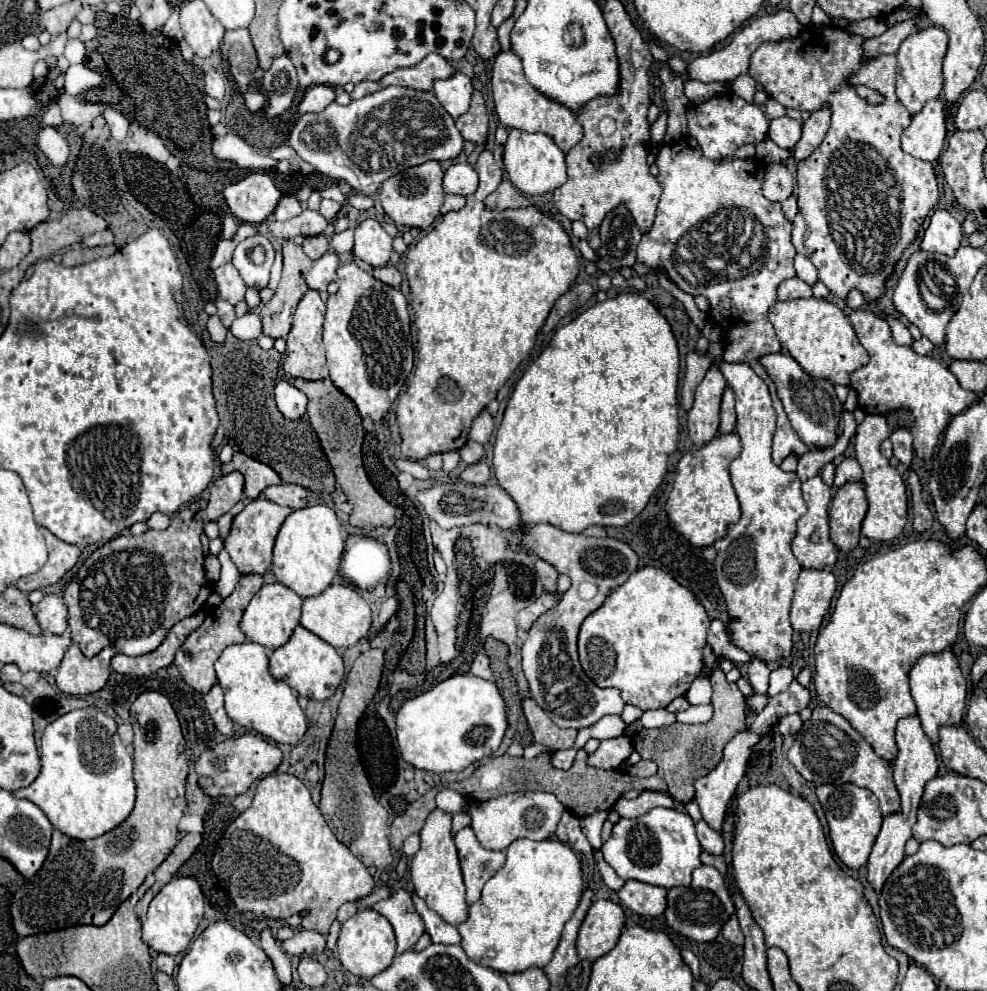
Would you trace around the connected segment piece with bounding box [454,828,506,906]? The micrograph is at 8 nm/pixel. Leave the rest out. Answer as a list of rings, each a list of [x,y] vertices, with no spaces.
[[[462,828],[454,836],[454,842],[458,848],[462,876],[466,884],[466,904],[470,906],[480,898],[484,882],[504,866],[506,854],[482,848],[470,828]]]

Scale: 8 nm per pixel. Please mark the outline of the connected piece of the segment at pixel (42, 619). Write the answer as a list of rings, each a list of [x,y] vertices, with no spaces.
[[[56,594],[44,596],[44,600],[38,606],[34,606],[34,614],[40,628],[48,634],[64,634],[68,630],[66,604]]]

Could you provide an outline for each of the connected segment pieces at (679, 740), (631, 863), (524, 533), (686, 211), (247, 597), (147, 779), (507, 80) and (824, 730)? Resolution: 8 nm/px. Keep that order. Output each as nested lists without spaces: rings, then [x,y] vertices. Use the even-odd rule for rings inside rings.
[[[714,670],[710,676],[714,694],[712,706],[714,716],[706,724],[672,724],[658,730],[642,730],[636,736],[636,750],[642,758],[654,760],[658,764],[658,776],[668,784],[668,794],[678,802],[686,804],[694,798],[694,782],[716,768],[722,758],[724,746],[746,728],[746,700],[736,684],[726,682],[726,676],[720,670]]]
[[[652,808],[634,820],[620,818],[612,828],[610,838],[602,844],[600,852],[606,864],[614,868],[622,880],[638,880],[662,888],[688,886],[692,870],[702,864],[702,846],[696,838],[694,820],[674,808]]]
[[[524,524],[514,534],[518,536],[518,540],[508,542],[510,550],[534,554],[536,558],[552,564],[558,574],[566,574],[572,580],[570,590],[560,598],[560,602],[534,622],[522,646],[522,670],[530,684],[532,698],[560,728],[580,730],[594,726],[608,714],[622,714],[624,702],[620,698],[620,690],[598,688],[584,674],[578,662],[576,640],[584,618],[598,610],[608,594],[624,584],[632,572],[636,572],[636,552],[620,540],[568,534],[552,524]]]
[[[684,138],[678,144],[664,144],[656,156],[656,166],[660,168],[658,182],[662,184],[662,198],[656,210],[656,220],[652,228],[642,236],[638,246],[638,262],[662,270],[666,278],[676,284],[680,290],[692,296],[706,296],[710,300],[710,316],[728,318],[732,330],[724,330],[728,338],[728,346],[724,350],[724,360],[730,364],[748,364],[770,388],[772,406],[778,416],[776,434],[772,442],[772,460],[774,464],[782,464],[788,456],[804,456],[806,452],[822,450],[818,446],[804,444],[798,434],[792,430],[786,412],[782,410],[782,402],[776,396],[774,382],[768,378],[766,370],[760,366],[758,358],[762,354],[780,352],[782,346],[774,334],[774,328],[768,320],[768,310],[776,302],[776,288],[780,282],[792,278],[792,258],[796,254],[790,242],[790,226],[792,222],[782,214],[778,202],[770,202],[762,196],[762,180],[764,180],[764,164],[760,160],[708,160],[704,158],[698,144],[690,142],[692,138]]]
[[[248,574],[248,576],[242,576],[236,590],[218,606],[214,608],[206,618],[204,622],[184,640],[184,644],[178,648],[176,652],[176,658],[174,658],[174,664],[178,666],[184,682],[188,686],[192,686],[196,692],[200,694],[208,694],[210,688],[216,684],[216,672],[214,672],[214,662],[220,658],[222,650],[230,644],[242,644],[246,642],[246,636],[242,634],[240,630],[240,620],[242,620],[242,614],[246,610],[246,606],[250,604],[252,596],[262,588],[262,576],[258,574]]]
[[[144,692],[130,706],[130,722],[134,726],[134,780],[136,780],[136,806],[132,814],[108,834],[94,840],[72,840],[54,830],[50,852],[42,868],[32,876],[12,898],[12,922],[18,936],[34,936],[40,932],[62,930],[70,926],[94,924],[104,926],[118,906],[130,898],[144,878],[154,872],[178,842],[178,820],[184,814],[184,784],[188,776],[188,764],[184,756],[184,736],[176,712],[166,696],[160,692]]]
[[[512,50],[496,54],[496,62],[492,68],[492,96],[494,96],[494,104],[496,104],[496,114],[506,128],[518,128],[518,130],[530,132],[530,134],[534,134],[534,132],[548,134],[564,152],[568,152],[572,146],[576,146],[582,138],[582,126],[580,126],[576,114],[570,108],[566,108],[566,106],[558,104],[556,100],[538,92],[526,80],[526,76],[522,72],[522,60]]]
[[[816,706],[812,718],[804,722],[796,734],[792,748],[788,750],[788,762],[814,784],[840,784],[850,782],[876,794],[884,816],[900,812],[900,794],[892,780],[892,762],[874,754],[864,736],[854,730],[846,718],[832,712],[828,706]]]

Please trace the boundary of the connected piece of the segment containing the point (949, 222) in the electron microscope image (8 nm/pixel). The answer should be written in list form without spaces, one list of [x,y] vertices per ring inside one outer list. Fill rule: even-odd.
[[[942,208],[934,210],[934,214],[930,218],[930,224],[924,232],[920,248],[952,256],[958,250],[960,242],[962,242],[960,222],[950,212],[946,212]]]

